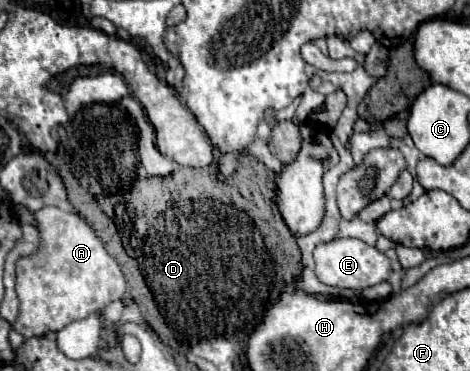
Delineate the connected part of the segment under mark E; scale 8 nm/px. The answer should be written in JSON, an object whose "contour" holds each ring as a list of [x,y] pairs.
{"contour":[[[335,238],[333,242],[317,246],[313,256],[315,256],[317,278],[329,286],[363,290],[387,280],[391,274],[391,260],[383,252],[379,252],[375,246],[367,246],[365,242],[355,238]]]}

